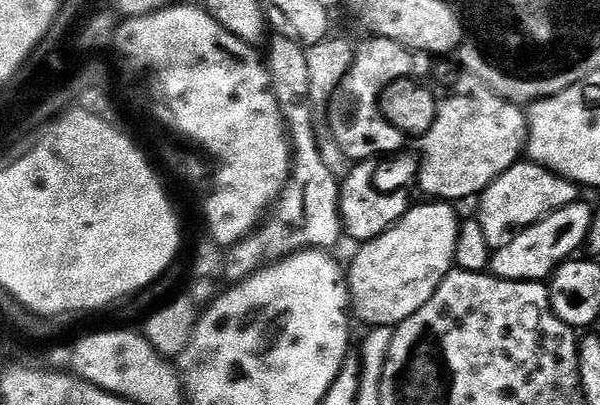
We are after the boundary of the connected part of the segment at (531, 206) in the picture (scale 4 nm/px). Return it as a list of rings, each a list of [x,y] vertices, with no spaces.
[[[518,162],[499,174],[499,178],[495,178],[495,182],[491,182],[491,186],[481,193],[476,201],[475,218],[479,226],[483,226],[483,238],[487,238],[487,246],[496,250],[502,248],[518,230],[530,228],[563,206],[578,203],[577,192],[578,185],[572,184],[567,178],[532,162]]]

